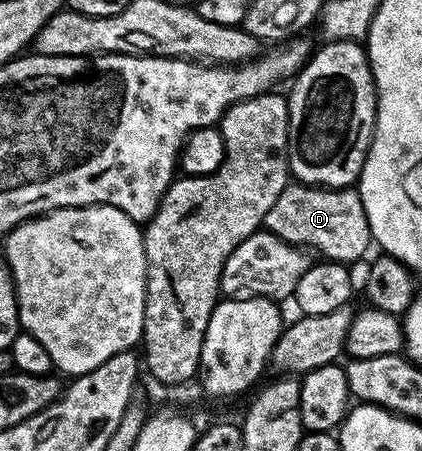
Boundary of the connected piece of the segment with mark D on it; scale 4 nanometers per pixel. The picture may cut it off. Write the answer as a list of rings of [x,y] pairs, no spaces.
[[[287,182],[272,209],[268,209],[262,227],[294,247],[319,251],[323,260],[332,263],[355,263],[372,247],[364,205],[357,190],[349,187],[310,187],[307,183]]]

